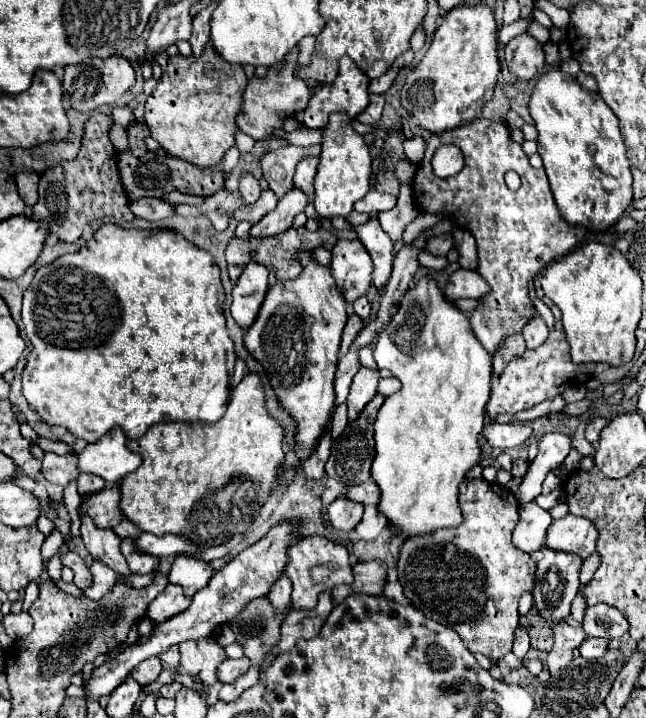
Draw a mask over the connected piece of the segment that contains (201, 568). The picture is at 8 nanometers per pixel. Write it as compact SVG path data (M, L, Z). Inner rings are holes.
M177 555L173 561L173 567L169 571L169 583L181 585L189 599L201 587L205 587L211 577L213 577L213 567L207 561L187 557L187 555Z

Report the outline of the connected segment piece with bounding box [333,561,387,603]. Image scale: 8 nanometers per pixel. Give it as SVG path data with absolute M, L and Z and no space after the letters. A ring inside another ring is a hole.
M379 561L357 563L353 567L355 581L351 585L341 585L333 589L335 603L341 603L351 593L365 593L365 595L381 595L385 581L387 581L387 565Z

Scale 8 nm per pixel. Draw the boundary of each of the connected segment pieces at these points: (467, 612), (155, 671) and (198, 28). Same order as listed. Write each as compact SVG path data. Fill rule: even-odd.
M471 479L467 481L467 491L459 495L459 505L463 511L463 523L459 527L447 527L433 531L431 535L417 535L417 539L407 539L403 543L397 561L399 581L405 597L419 611L457 631L467 641L471 653L483 653L497 663L511 651L513 633L519 625L517 603L523 591L533 589L535 561L511 543L511 533L519 521L519 501L509 489L497 483L487 483L485 479Z
M151 657L151 659L145 659L145 661L141 661L135 669L133 669L133 673L131 673L131 677L143 687L143 685L149 685L149 683L153 683L153 681L157 681L157 677L159 677L159 673L161 673L161 661L159 661L159 657Z
M217 3L207 5L203 11L199 11L193 17L193 33L189 37L189 43L191 43L191 49L193 49L195 57L201 57L201 53L203 53L207 41L209 41L209 21L211 21L211 13L213 13L215 5Z

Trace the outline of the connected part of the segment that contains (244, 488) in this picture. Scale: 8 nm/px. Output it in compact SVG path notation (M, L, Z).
M247 373L241 379L241 383L231 389L227 413L217 423L157 423L157 425L151 425L149 431L141 439L133 439L133 441L129 439L127 447L131 451L135 451L135 453L141 453L143 455L143 463L141 463L141 467L137 471L133 471L125 479L121 479L121 511L125 513L125 517L129 521L133 521L139 529L143 529L147 533L153 533L157 537L161 537L165 533L187 535L193 543L199 543L203 547L213 547L213 545L227 543L235 535L245 533L249 529L251 521L259 515L259 511L265 505L265 501L269 499L273 479L275 479L277 469L281 467L281 463L285 459L285 429L281 427L281 423L265 407L265 393L263 393L263 385L261 385L261 377L257 373Z

